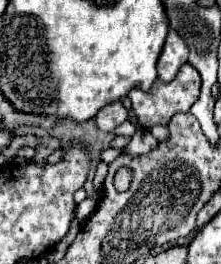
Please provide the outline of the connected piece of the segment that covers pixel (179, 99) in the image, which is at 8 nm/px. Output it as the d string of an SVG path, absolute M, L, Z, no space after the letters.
M184 64L172 82L156 80L152 90L148 90L148 92L142 92L138 88L128 92L128 98L132 100L132 110L138 118L138 124L146 130L156 124L166 126L174 114L188 112L192 108L192 104L198 100L198 96L200 96L200 78L198 78L198 72L190 64Z

